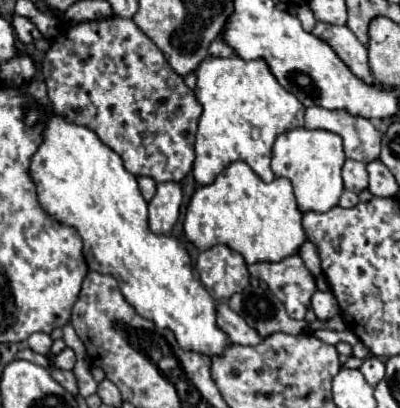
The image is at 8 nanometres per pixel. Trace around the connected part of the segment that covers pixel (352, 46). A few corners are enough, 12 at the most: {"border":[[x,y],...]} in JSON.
{"border":[[318,22],[322,38],[366,84],[368,52],[348,26]]}

